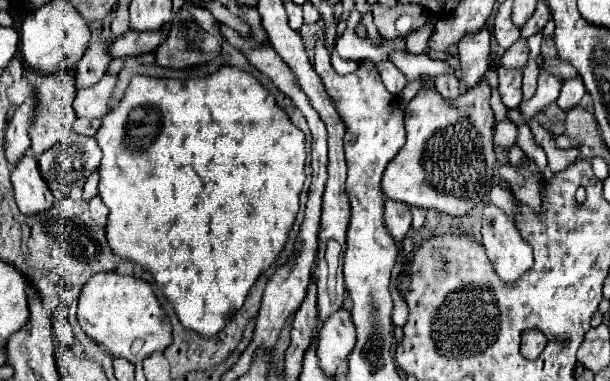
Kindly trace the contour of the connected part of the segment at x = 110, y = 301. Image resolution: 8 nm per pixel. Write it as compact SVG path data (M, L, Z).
M97 272L81 288L77 320L87 336L103 344L113 358L125 358L131 364L145 356L165 350L171 342L171 324L159 306L151 286L133 276L119 276L115 272Z

